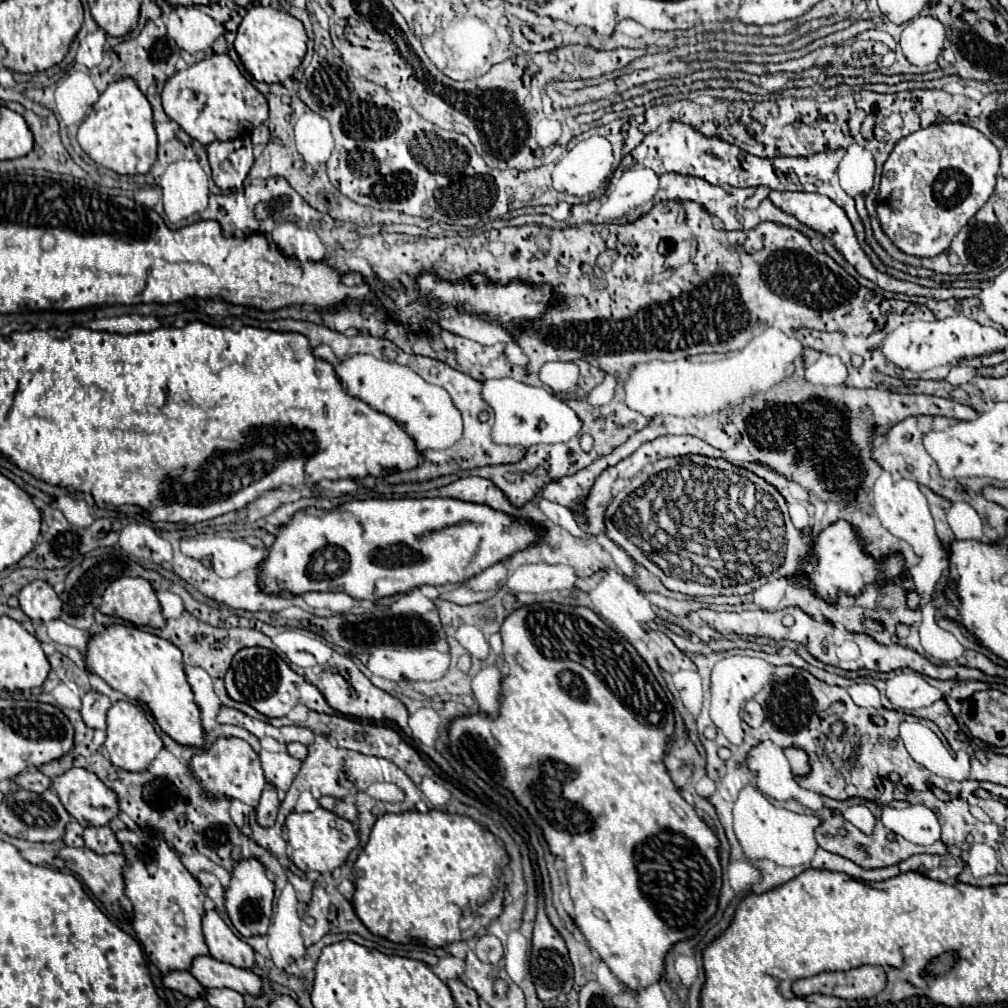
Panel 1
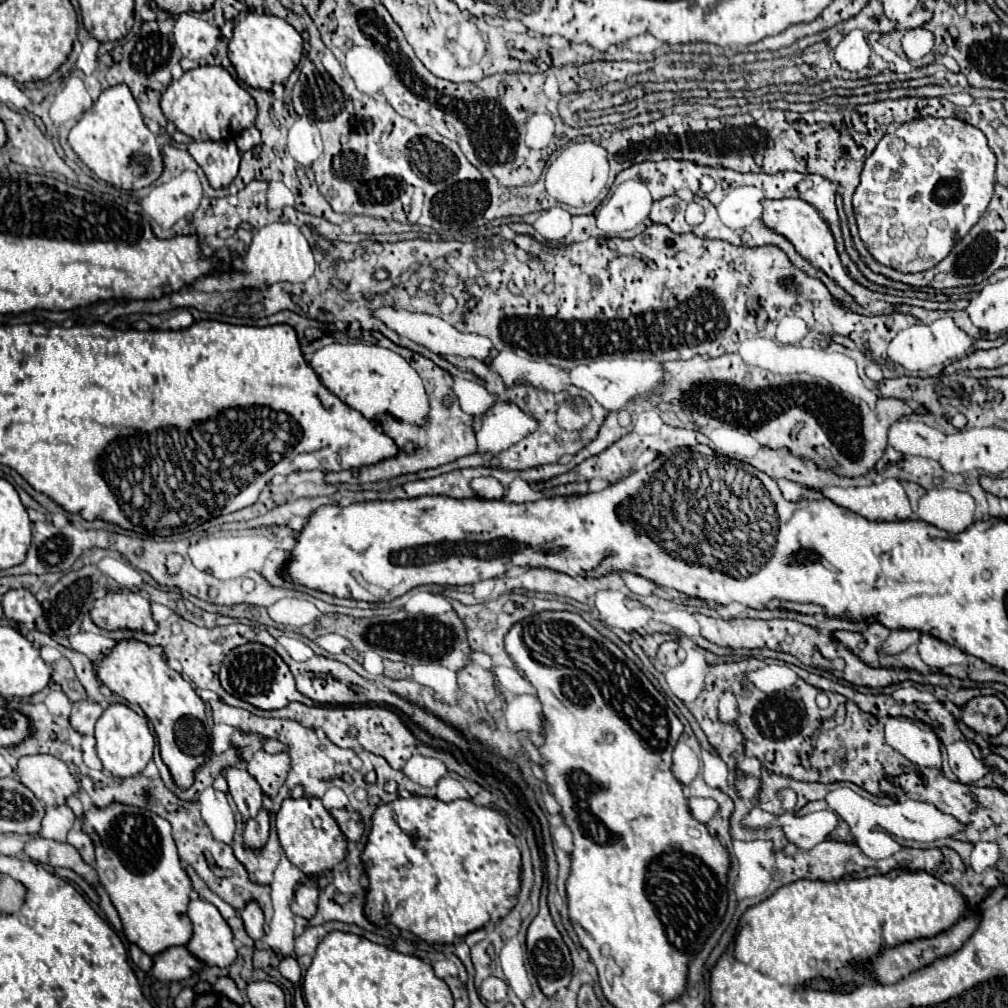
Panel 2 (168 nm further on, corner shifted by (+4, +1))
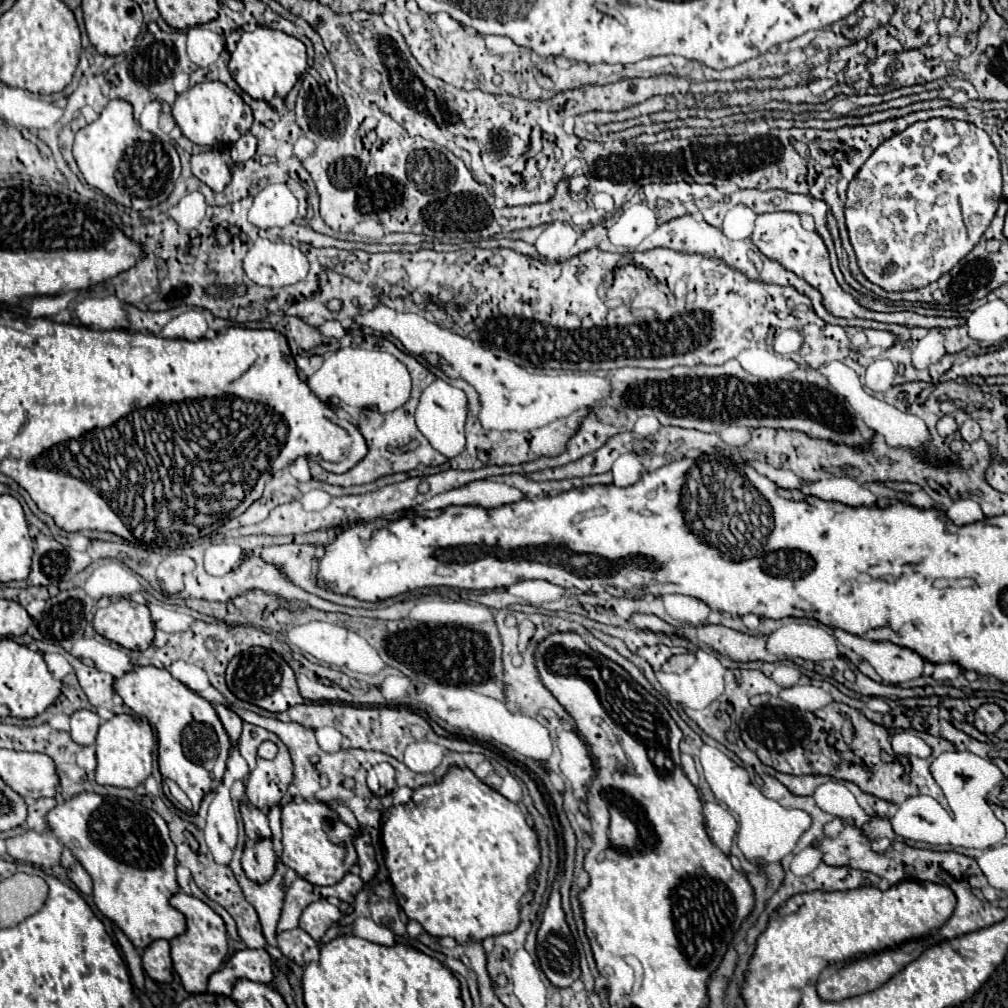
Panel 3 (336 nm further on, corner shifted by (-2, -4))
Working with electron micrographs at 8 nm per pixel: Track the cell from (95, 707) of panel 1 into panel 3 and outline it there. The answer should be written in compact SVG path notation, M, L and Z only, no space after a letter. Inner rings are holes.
M77 710L71 714L71 738L81 746L95 744L97 730L99 730L99 716L91 710Z

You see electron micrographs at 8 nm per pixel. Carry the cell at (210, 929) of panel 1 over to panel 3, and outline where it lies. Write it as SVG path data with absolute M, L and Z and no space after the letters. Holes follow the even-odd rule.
M175 894L171 898L171 906L177 908L179 912L185 914L187 918L187 932L171 940L171 958L175 964L175 972L179 974L185 990L189 994L201 994L207 992L207 982L209 976L217 970L221 970L227 954L229 954L229 944L227 944L227 930L223 918L213 912L205 902L201 902L195 896L187 894Z

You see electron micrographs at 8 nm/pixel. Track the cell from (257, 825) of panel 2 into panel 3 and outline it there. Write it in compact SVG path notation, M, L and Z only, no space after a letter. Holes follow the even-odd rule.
M271 838L247 842L241 864L243 864L245 874L251 880L257 880L257 882L269 880L269 876L273 876L275 872L275 862L277 862L277 856L275 856Z

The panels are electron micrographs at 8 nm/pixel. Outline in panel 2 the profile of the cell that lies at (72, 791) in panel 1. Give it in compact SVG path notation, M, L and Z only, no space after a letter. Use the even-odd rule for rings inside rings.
M25 755L17 761L15 773L19 775L19 781L33 791L33 795L43 801L45 805L63 805L65 797L79 791L77 779L69 773L67 765L61 759L55 759L53 755Z

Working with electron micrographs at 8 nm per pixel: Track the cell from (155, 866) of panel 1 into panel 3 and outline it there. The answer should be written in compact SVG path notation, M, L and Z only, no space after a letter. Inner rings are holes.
M83 792L79 796L73 796L65 804L55 806L47 814L49 828L53 834L73 850L77 860L83 864L83 868L91 874L93 878L93 900L97 908L113 920L125 936L133 942L133 946L143 952L151 942L155 940L173 940L181 936L187 930L185 916L175 910L169 900L179 894L179 884L177 884L177 852L175 844L169 836L169 828L165 820L155 812L139 802L131 802L125 798L113 798L113 796L99 796L99 794L89 794Z

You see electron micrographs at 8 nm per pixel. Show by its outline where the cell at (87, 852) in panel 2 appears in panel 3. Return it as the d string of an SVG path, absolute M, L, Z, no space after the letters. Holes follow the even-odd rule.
M69 848L63 850L61 856L61 866L67 872L67 876L73 880L73 884L83 892L83 894L93 894L93 880L87 874L87 870L81 866L81 862L73 856L73 852Z

